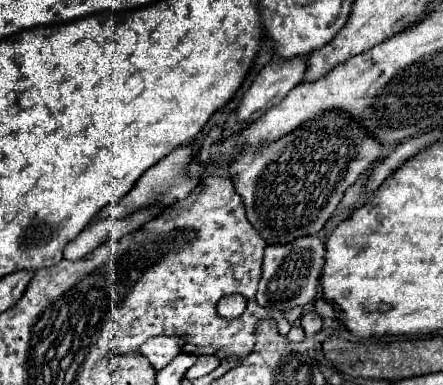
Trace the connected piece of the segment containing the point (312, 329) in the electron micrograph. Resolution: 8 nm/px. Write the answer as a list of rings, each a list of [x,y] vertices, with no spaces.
[[[306,313],[306,315],[302,315],[300,321],[302,321],[306,335],[314,335],[322,329],[322,317],[318,313]]]

